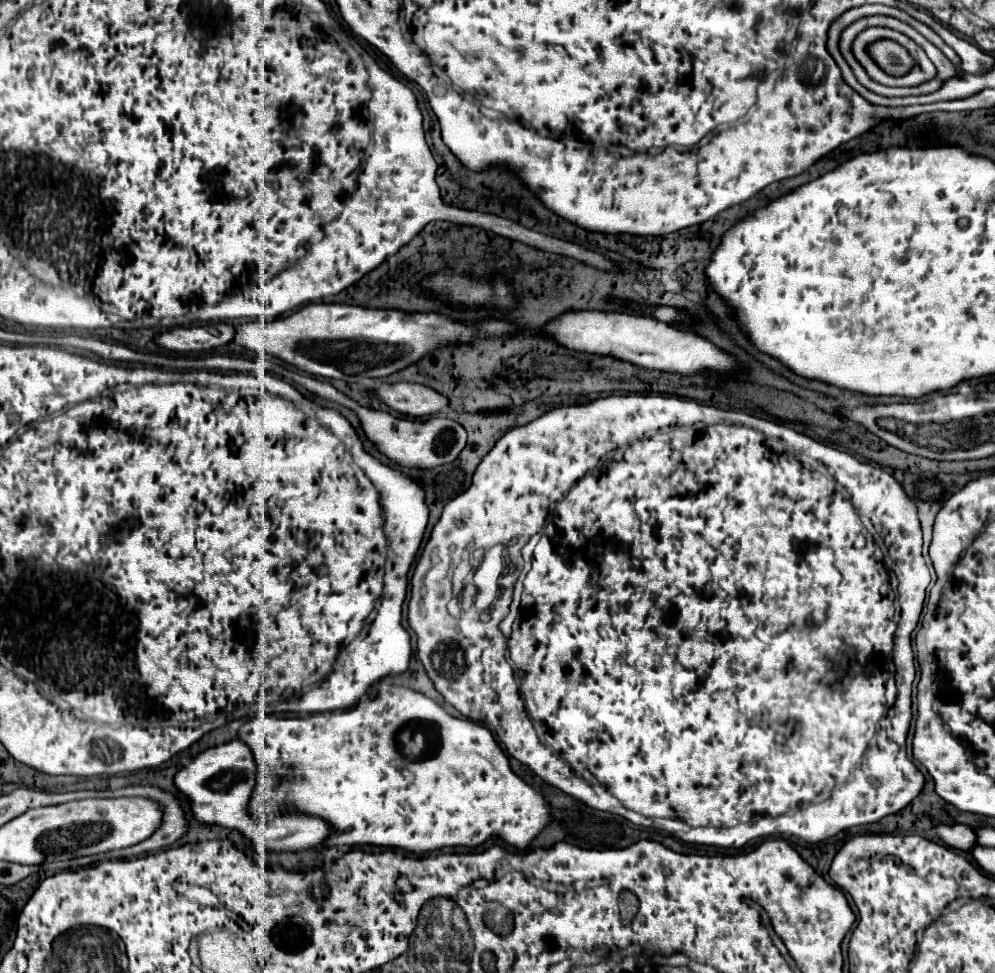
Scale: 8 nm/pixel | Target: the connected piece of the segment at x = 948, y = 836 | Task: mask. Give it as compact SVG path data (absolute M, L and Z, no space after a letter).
M936 825L936 833L952 849L968 851L976 845L974 829L968 825Z

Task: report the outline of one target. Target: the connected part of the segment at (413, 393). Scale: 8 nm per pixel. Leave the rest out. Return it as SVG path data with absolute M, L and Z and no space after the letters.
M394 383L394 385L380 385L378 397L398 413L410 417L424 417L434 415L450 405L448 397L440 395L438 391L418 385L418 383Z

